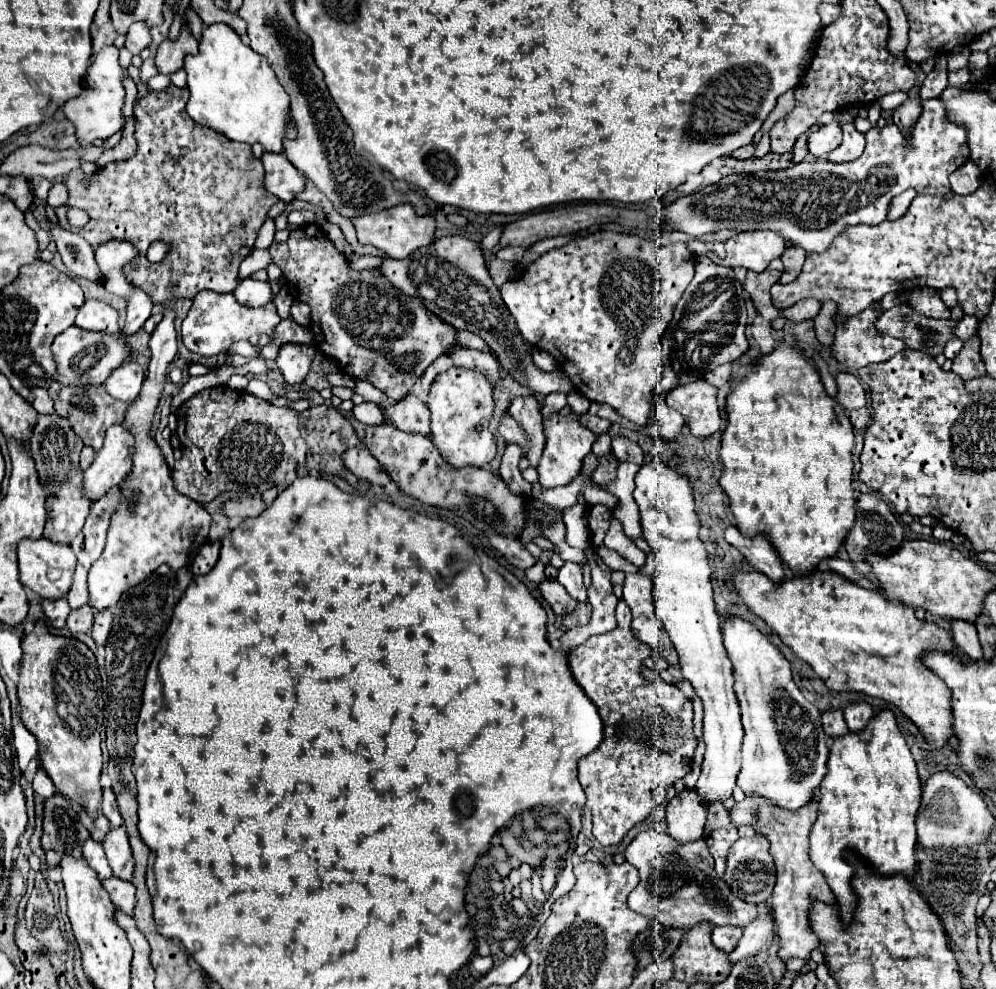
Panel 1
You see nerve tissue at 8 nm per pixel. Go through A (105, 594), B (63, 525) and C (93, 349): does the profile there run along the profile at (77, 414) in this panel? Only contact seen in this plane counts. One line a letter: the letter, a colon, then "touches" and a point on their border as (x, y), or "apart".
A: touches (125, 414)
B: touches (70, 427)
C: touches (76, 385)

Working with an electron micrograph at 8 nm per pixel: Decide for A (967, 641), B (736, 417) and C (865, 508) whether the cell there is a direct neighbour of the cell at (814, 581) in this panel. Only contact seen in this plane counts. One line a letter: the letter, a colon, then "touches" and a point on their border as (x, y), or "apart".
A: touches (956, 645)
B: touches (804, 575)
C: touches (872, 588)

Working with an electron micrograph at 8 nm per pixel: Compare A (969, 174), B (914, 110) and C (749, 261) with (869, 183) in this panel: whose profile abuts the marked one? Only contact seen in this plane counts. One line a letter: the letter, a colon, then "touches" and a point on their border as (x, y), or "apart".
A: touches (953, 172)
B: touches (919, 115)
C: touches (766, 229)

